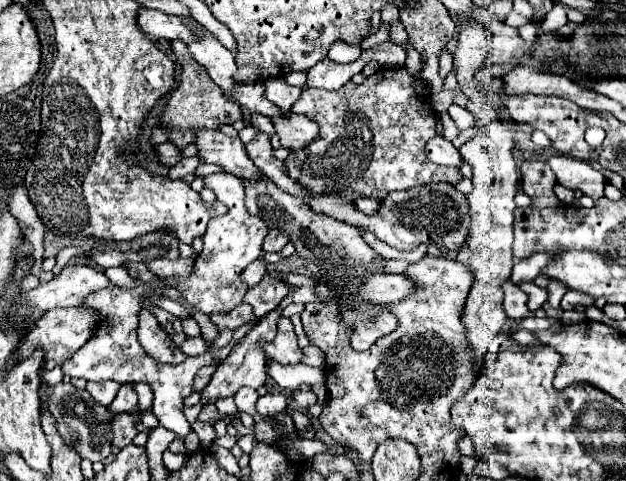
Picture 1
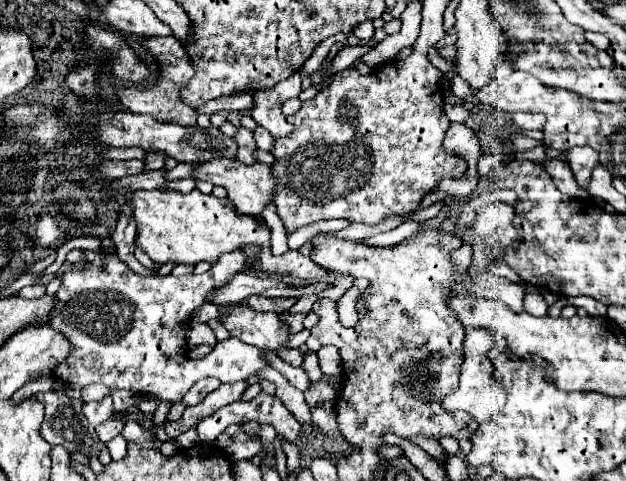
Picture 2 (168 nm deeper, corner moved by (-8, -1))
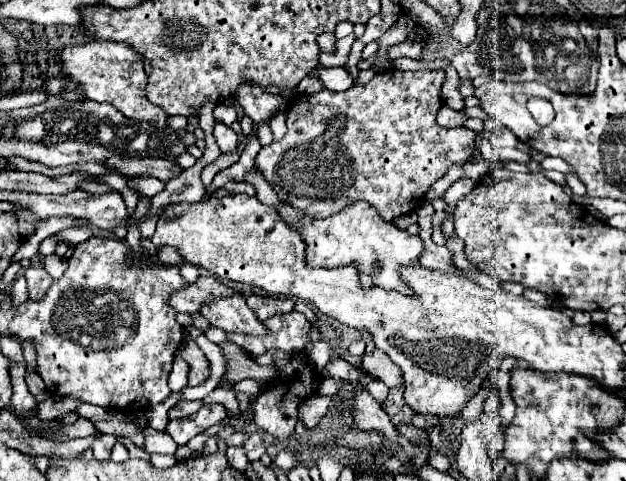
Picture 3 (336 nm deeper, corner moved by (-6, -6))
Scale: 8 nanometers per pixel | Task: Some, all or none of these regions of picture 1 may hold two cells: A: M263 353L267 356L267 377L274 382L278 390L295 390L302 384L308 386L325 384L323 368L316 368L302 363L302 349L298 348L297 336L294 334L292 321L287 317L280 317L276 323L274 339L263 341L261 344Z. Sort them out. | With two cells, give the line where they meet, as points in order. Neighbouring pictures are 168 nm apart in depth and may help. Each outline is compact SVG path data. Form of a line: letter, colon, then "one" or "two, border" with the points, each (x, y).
A: two, border (267, 359), (273, 358), (284, 364), (301, 363)

